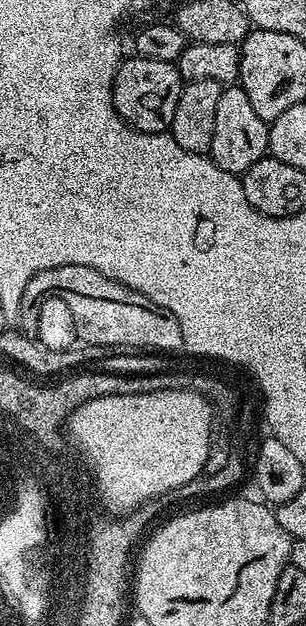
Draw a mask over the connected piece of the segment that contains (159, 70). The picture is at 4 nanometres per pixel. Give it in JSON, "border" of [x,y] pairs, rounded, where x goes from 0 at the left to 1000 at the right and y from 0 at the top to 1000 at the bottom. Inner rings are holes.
{"border":[[[448,89],[418,93],[389,104],[386,120],[373,123],[379,179],[441,208],[467,208],[487,214],[552,209],[562,179],[575,179],[575,160],[588,160],[588,147],[601,136],[578,104],[565,99],[484,96]]]}

